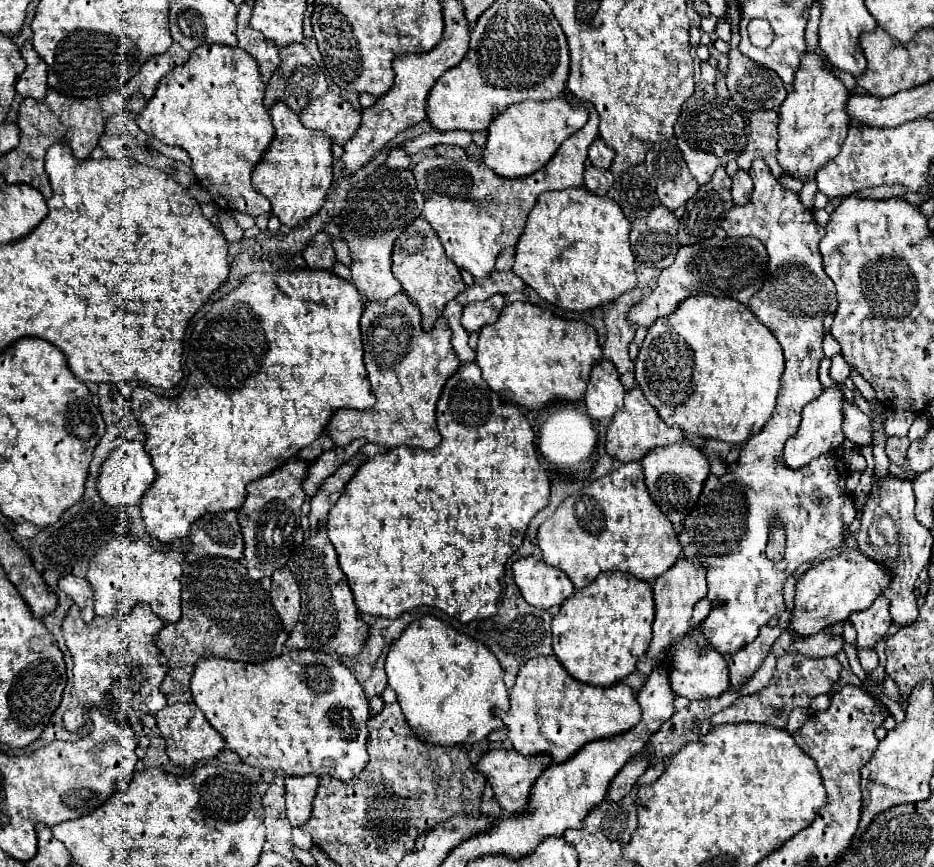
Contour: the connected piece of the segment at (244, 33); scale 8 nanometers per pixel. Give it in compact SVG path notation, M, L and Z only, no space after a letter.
M242 3L238 9L240 9L240 13L238 13L238 31L236 31L238 47L244 49L246 53L250 53L258 61L262 81L268 83L272 73L274 73L274 69L280 65L278 47L272 41L268 41L266 37L262 37L260 31L250 29L248 21L250 21L252 9L246 3Z

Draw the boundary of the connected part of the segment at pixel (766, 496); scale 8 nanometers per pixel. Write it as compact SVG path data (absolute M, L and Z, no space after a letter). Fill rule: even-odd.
M760 159L754 161L750 169L750 177L754 181L752 199L748 201L748 205L732 207L722 219L722 229L728 233L728 237L752 235L760 239L768 251L766 283L760 289L760 293L752 297L748 309L776 335L778 343L784 349L786 369L780 379L782 387L776 399L776 409L768 425L764 425L764 429L746 443L746 447L740 453L740 461L736 465L730 465L724 477L716 477L716 475L708 477L694 511L684 521L684 531L678 535L680 545L682 545L682 555L694 563L704 563L708 567L708 599L714 601L714 609L708 615L708 619L700 623L700 627L706 639L710 641L710 645L714 645L720 653L736 653L746 643L756 639L762 625L766 625L772 617L780 617L784 611L782 587L786 579L802 563L818 561L824 557L826 551L840 547L842 537L844 537L844 523L852 523L856 517L854 501L844 487L848 471L840 457L836 457L834 453L824 453L818 459L814 459L810 465L798 471L784 467L782 457L780 457L786 437L792 437L800 425L802 399L818 397L824 391L818 381L818 365L820 365L820 359L824 357L822 353L824 331L822 331L822 323L818 323L816 319L836 313L836 307L838 307L834 283L824 273L822 255L818 251L818 243L826 231L822 225L814 221L812 213L802 205L798 193L782 187L778 179L772 177L764 161ZM774 517L782 519L786 525L786 553L784 553L784 559L780 559L778 563L772 563L764 553L766 543L768 543L768 527Z

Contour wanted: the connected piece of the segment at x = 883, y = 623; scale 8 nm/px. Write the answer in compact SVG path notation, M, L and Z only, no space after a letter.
M878 595L878 599L868 609L852 613L850 623L858 631L858 649L872 649L892 625L888 599Z

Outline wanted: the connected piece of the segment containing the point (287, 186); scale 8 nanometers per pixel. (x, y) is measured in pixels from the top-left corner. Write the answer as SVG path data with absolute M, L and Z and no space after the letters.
M276 103L270 109L270 117L276 135L260 165L256 165L252 173L252 185L272 203L272 215L276 215L282 225L292 229L316 215L326 201L326 193L332 185L332 141L322 131L306 129L298 115L292 113L292 109L288 109L284 103Z

